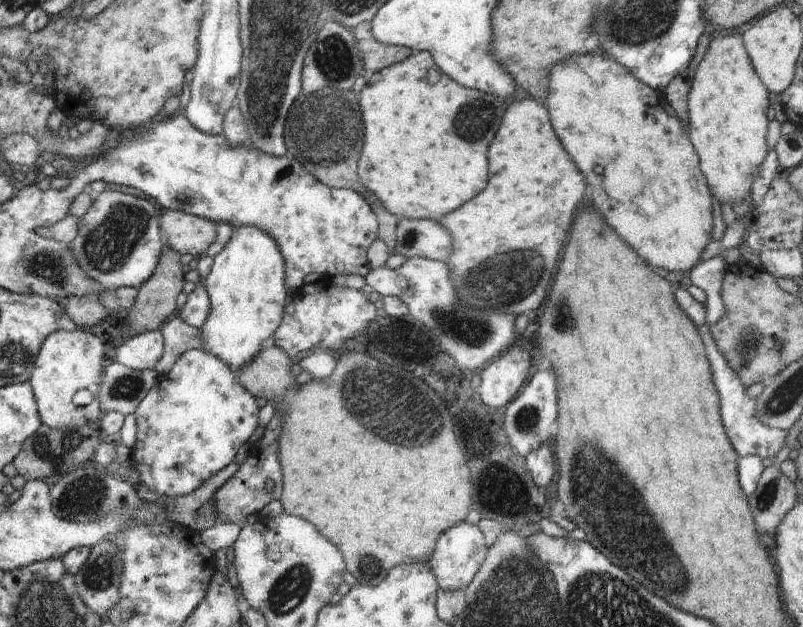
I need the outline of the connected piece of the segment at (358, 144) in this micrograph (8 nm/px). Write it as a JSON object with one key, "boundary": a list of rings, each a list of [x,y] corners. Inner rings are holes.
{"boundary":[[[332,88],[315,93],[302,93],[292,104],[284,123],[284,140],[287,155],[295,158],[317,181],[335,189],[357,192],[377,216],[377,238],[388,247],[390,254],[397,241],[399,216],[388,212],[380,199],[360,182],[358,158],[364,144],[364,123],[358,98],[354,91],[338,92]]]}

